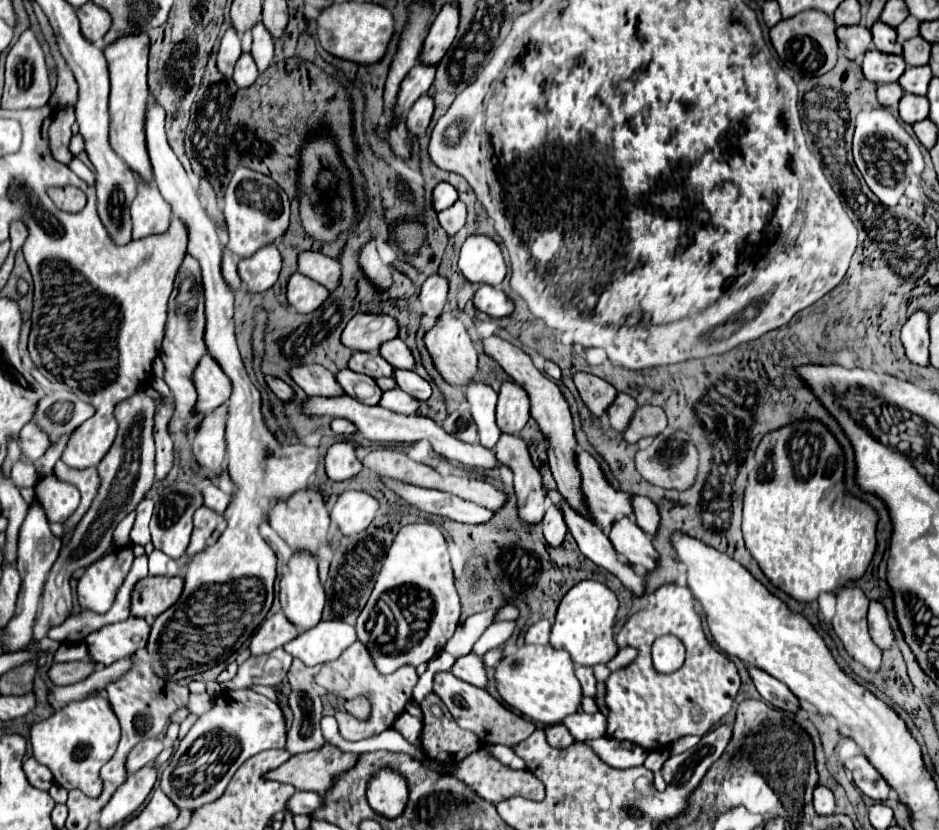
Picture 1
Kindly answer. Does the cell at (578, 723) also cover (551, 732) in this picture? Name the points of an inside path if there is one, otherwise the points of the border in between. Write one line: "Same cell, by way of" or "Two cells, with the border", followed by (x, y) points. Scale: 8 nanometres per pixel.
Two cells, with the border (562, 722), (568, 728), (568, 731), (570, 731), (570, 733), (574, 736), (575, 741)

